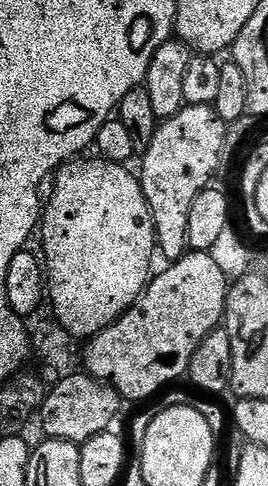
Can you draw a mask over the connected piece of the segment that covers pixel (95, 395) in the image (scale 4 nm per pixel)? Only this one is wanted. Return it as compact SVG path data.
M90 374L64 376L56 388L47 393L37 413L38 423L43 423L42 435L49 440L64 440L83 445L89 438L108 431L119 416L121 397L110 384L95 379Z

